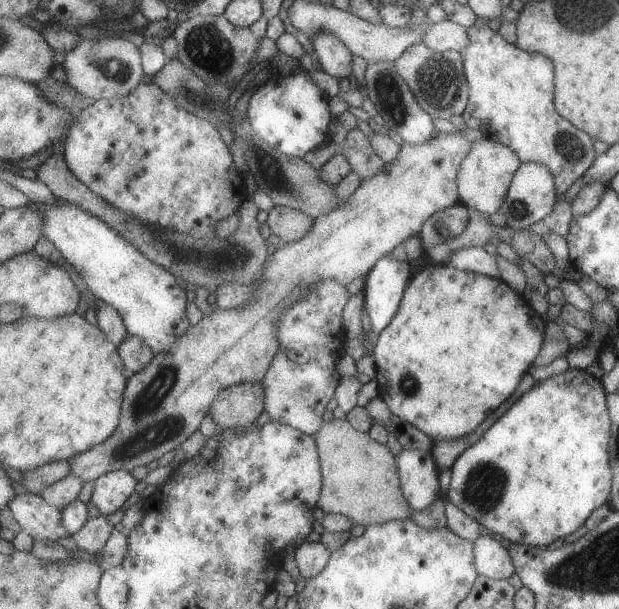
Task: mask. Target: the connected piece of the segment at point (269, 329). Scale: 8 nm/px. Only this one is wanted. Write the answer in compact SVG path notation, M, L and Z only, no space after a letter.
M459 132L458 134L438 133L437 136L434 139L431 139L431 142L427 144L412 145L406 143L402 145L398 161L386 166L377 176L374 176L374 179L364 179L360 189L355 194L352 194L352 197L348 198L346 205L335 209L330 215L316 220L313 230L304 239L298 240L297 242L286 243L284 246L277 248L276 252L269 257L269 260L265 265L263 280L254 284L254 288L257 290L257 298L254 301L251 301L251 304L246 309L243 309L242 311L226 311L217 306L215 312L212 312L210 316L205 316L197 326L191 326L188 334L182 336L168 353L164 352L160 355L156 355L155 360L144 371L138 372L129 378L129 385L125 391L125 400L123 403L120 425L117 426L117 432L114 432L114 435L109 440L106 440L98 447L92 448L90 451L70 459L71 474L82 478L84 481L96 481L103 475L112 473L113 471L132 471L134 468L138 468L138 466L147 466L147 464L154 462L154 460L160 460L164 454L168 454L168 452L174 450L174 448L180 447L181 444L184 444L184 442L194 434L194 432L200 430L204 418L209 416L210 408L212 408L213 403L222 391L234 387L235 385L240 385L241 383L252 383L254 381L263 382L267 372L270 371L274 358L277 356L279 350L277 322L284 309L291 307L296 301L299 301L307 293L307 289L313 283L320 281L323 277L337 279L346 286L349 286L360 276L367 277L369 273L377 267L377 263L383 257L389 255L396 246L402 245L413 235L420 234L424 224L430 219L431 215L458 203L459 197L457 196L456 175L462 160L465 159L465 155L472 144L466 140L465 137L460 136L460 134L462 134L462 132Z

